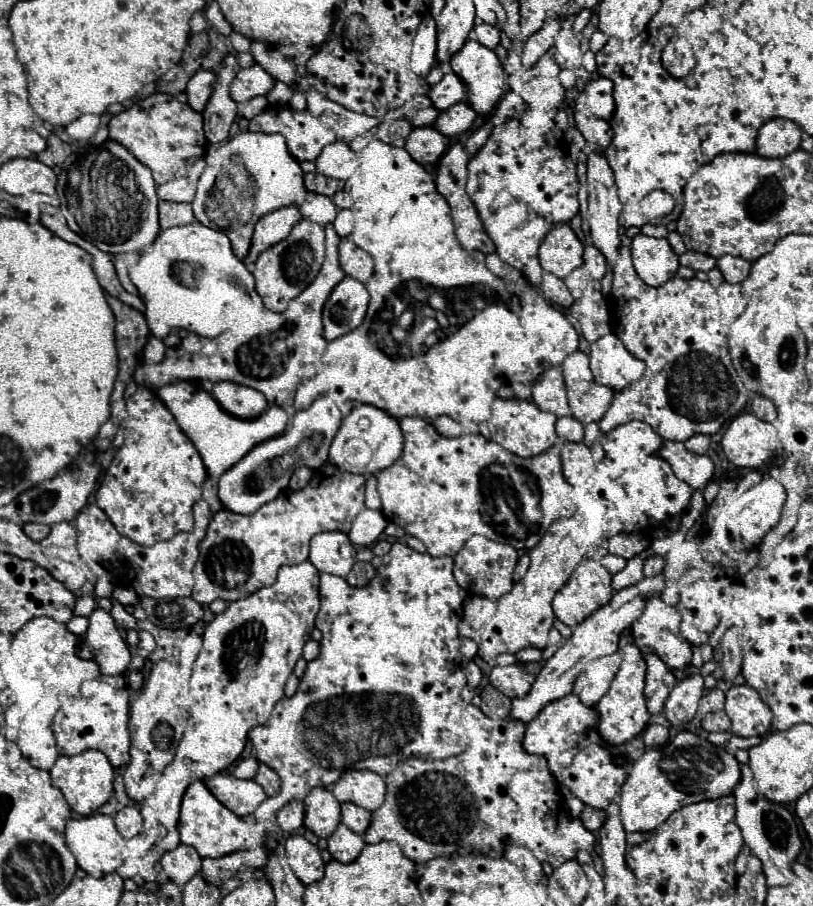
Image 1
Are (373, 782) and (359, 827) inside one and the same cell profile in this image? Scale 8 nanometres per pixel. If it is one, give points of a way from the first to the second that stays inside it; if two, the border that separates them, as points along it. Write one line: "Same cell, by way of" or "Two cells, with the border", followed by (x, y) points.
Two cells, with the border (340, 803), (353, 802), (353, 804), (356, 804), (361, 808), (365, 808), (365, 810), (370, 810), (372, 813)

